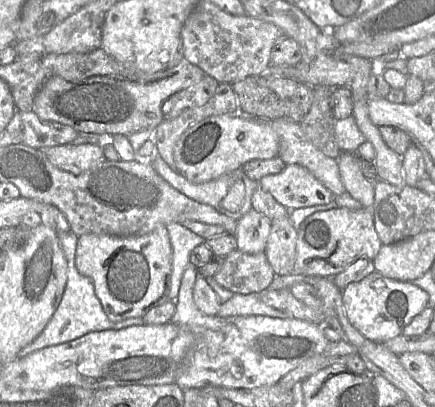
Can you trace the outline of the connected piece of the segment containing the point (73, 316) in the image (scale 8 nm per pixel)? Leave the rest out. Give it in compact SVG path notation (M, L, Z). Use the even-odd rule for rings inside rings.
M70 230L65 233L59 233L59 241L67 260L67 282L62 299L44 330L38 337L36 337L30 344L19 352L18 357L26 356L49 346L75 340L93 331L103 331L109 329L118 330L130 326L145 325L142 317L129 318L118 322L111 321L105 314L101 302L95 294L92 280L80 274L76 268L78 236Z

